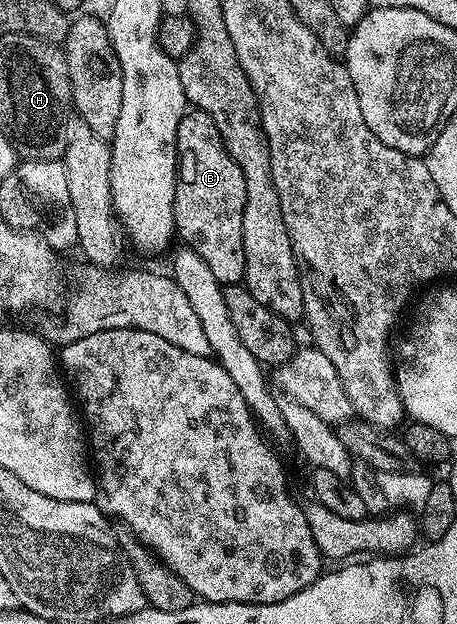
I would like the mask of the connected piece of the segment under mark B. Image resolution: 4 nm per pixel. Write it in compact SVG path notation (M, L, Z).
M198 109L188 110L177 125L177 174L175 177L175 230L178 238L209 265L213 277L224 285L244 282L243 214L245 177L223 144L221 133L209 117Z

